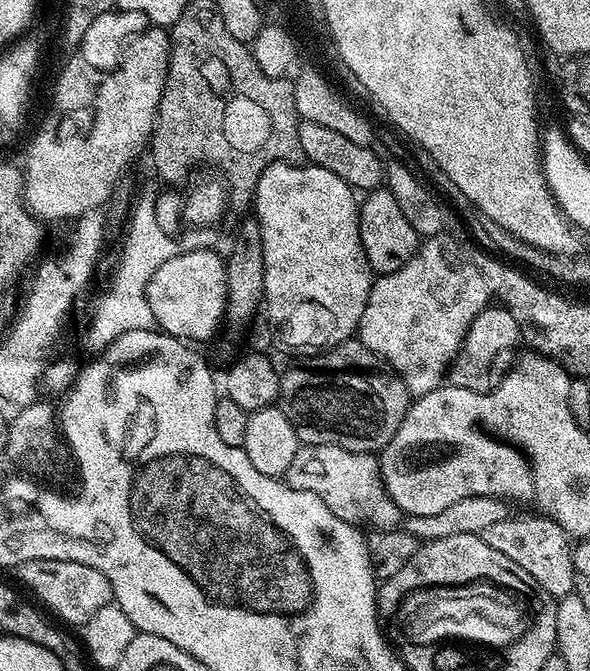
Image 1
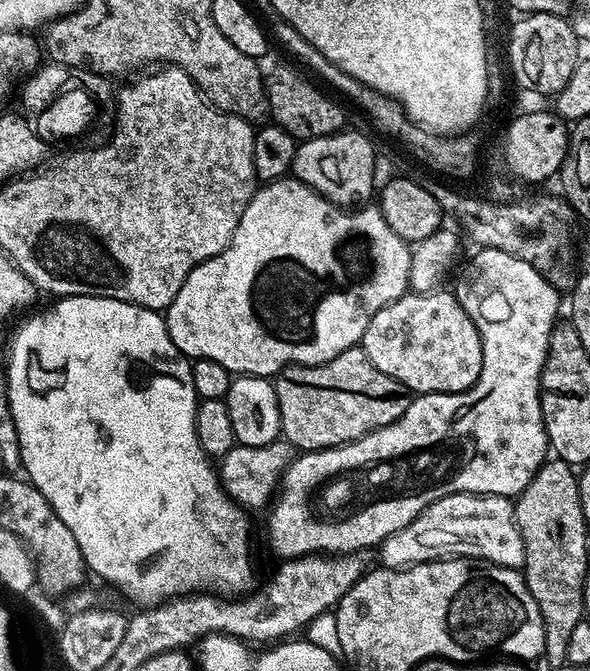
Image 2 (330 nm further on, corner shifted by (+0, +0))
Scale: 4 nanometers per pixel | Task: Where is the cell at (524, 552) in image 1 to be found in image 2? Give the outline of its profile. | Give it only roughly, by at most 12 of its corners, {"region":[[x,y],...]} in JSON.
{"region":[[438,498],[379,545],[385,568],[524,567],[513,501]]}

